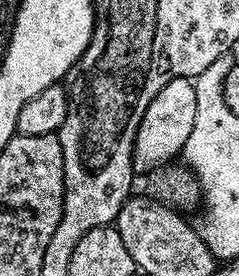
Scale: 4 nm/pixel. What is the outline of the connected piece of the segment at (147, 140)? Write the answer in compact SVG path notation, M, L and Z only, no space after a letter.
M189 77L174 78L154 94L154 102L146 106L146 114L142 114L142 122L138 126L138 134L134 138L132 162L137 173L151 173L181 155L186 146L186 138L190 138L190 130L194 130L194 113L198 107L195 83Z

